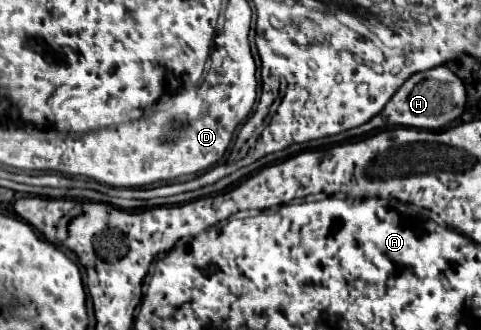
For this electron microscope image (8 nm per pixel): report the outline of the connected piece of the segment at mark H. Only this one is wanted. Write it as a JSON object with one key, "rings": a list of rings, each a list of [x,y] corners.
{"rings":[[[435,67],[435,69],[425,69],[423,73],[413,73],[413,77],[409,77],[403,85],[403,89],[395,91],[395,95],[391,97],[389,105],[383,109],[383,113],[377,113],[371,121],[363,123],[361,127],[355,127],[351,131],[339,133],[335,137],[327,137],[327,139],[319,139],[313,141],[315,149],[325,147],[325,145],[333,145],[333,143],[341,143],[345,139],[351,137],[359,137],[365,135],[369,131],[375,129],[385,129],[385,127],[393,127],[393,125],[407,125],[407,127],[417,127],[417,129],[445,129],[451,125],[451,121],[455,121],[465,109],[465,87],[461,83],[461,79],[457,75],[453,75],[447,67]]]}

